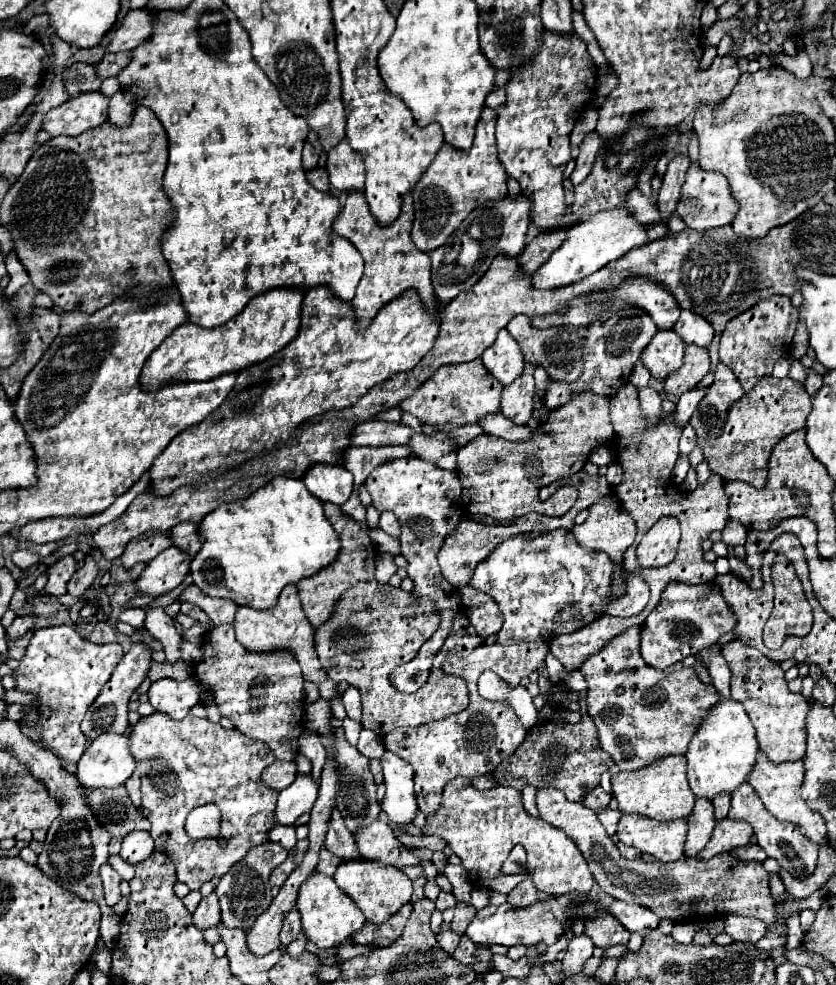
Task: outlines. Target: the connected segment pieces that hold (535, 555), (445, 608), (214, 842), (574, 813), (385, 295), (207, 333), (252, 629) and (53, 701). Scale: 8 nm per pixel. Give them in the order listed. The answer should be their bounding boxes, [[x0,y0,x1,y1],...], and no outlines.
[[471,530,649,646],[365,456,463,692],[125,712,279,890],[537,790,779,926],[333,192,437,330],[139,288,303,392],[235,586,327,684],[15,626,121,762]]

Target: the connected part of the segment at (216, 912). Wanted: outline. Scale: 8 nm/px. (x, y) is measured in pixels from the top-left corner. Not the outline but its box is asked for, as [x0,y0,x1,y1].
[193,892,221,930]

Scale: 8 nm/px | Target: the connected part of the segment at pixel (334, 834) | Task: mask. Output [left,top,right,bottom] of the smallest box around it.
[325,808,363,862]

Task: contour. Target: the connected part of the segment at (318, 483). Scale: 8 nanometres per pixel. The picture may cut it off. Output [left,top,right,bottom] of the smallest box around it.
[303,466,353,506]

